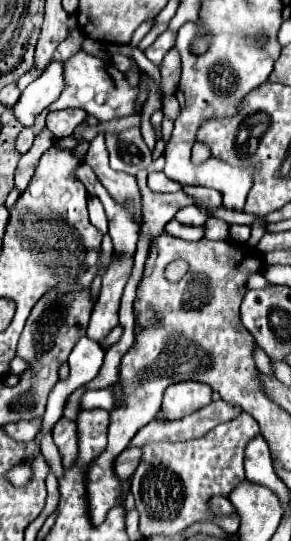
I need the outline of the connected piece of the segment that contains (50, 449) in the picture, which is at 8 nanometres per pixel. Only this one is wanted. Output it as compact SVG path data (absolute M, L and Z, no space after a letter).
M52 433L46 434L42 438L40 449L52 471L54 471L54 475L56 475L56 477L62 477L66 469L62 467L61 456L59 454L58 448L54 444Z

